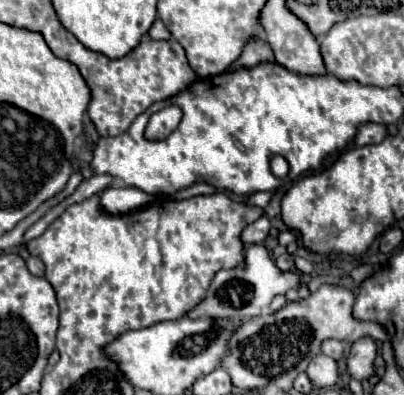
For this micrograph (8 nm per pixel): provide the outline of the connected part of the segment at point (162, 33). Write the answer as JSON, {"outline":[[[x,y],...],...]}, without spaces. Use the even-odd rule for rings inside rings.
{"outline":[[[160,18],[152,24],[152,28],[150,28],[148,34],[150,34],[152,40],[168,40],[170,38],[170,32],[168,32],[168,28],[164,26],[164,22]]]}

